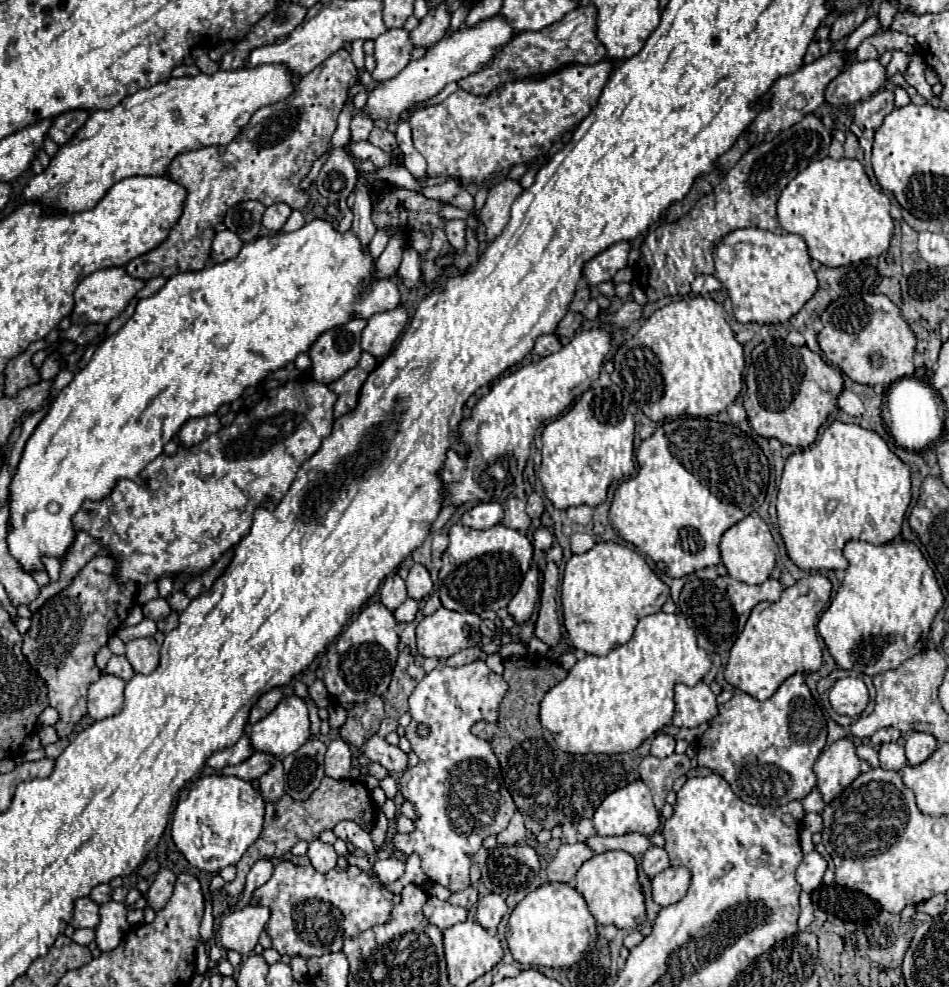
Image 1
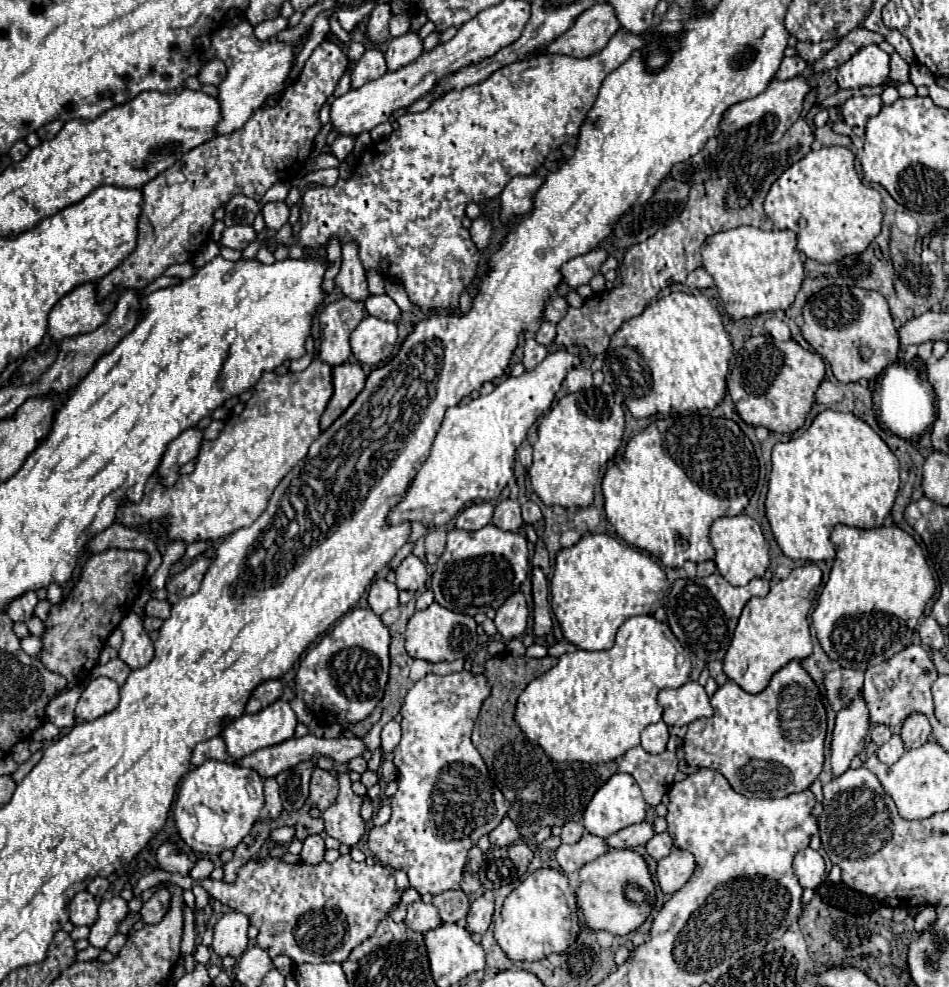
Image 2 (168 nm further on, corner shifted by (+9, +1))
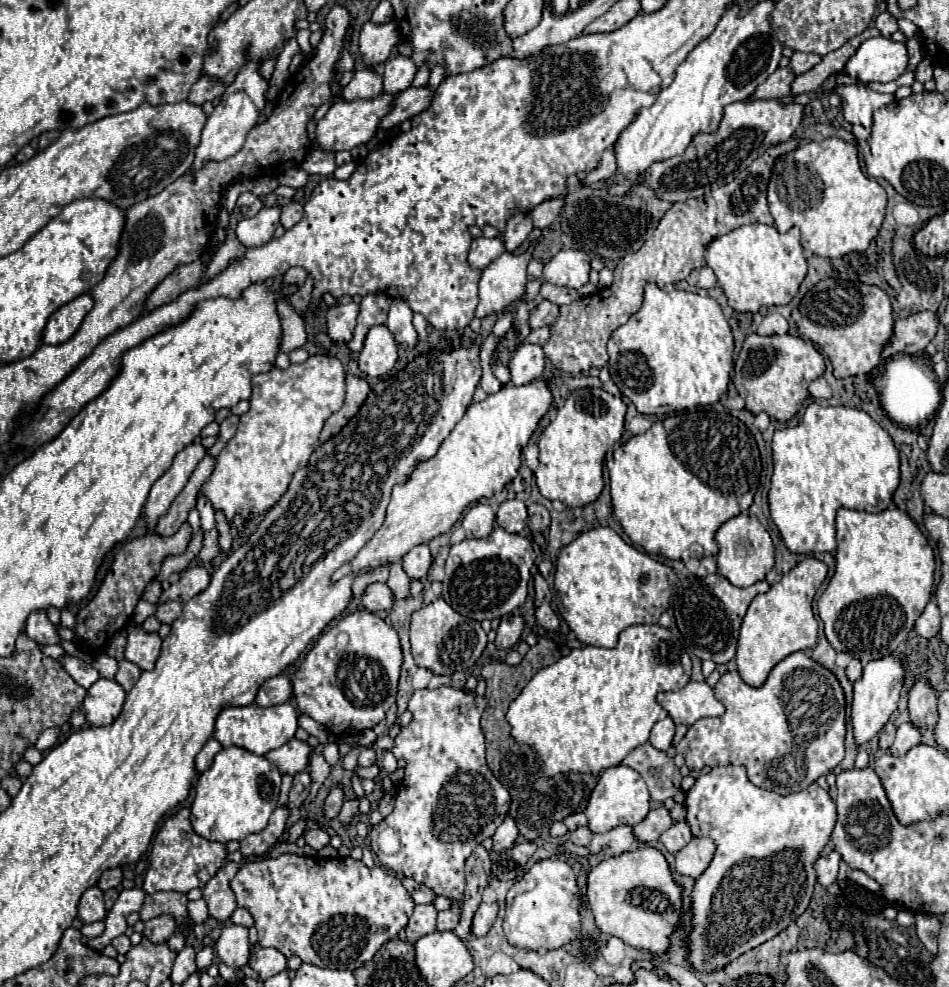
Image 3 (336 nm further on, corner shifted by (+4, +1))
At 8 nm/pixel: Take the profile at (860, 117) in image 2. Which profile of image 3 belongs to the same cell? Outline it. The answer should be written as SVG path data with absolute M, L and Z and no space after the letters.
M838 86L834 90L842 100L844 120L850 124L862 124L864 128L872 126L872 112L888 106L894 100L894 94L878 94L864 86Z

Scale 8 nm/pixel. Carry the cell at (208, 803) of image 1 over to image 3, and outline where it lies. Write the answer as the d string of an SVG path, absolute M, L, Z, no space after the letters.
M230 746L216 754L212 766L200 774L196 796L190 808L190 822L198 836L212 842L244 840L250 834L264 830L268 816L278 806L280 772L264 756Z

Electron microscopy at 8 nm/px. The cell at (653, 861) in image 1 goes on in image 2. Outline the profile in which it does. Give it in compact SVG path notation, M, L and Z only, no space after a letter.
M663 832L663 834L655 834L649 842L647 842L647 852L655 858L655 860L661 860L661 858L665 858L667 854L671 854L671 850L673 850L673 838L667 834L667 832Z

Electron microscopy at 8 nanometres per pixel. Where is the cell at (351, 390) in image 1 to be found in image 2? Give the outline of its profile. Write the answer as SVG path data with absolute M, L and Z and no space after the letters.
M345 362L333 368L333 398L321 416L321 430L327 430L365 388L365 372L357 362Z

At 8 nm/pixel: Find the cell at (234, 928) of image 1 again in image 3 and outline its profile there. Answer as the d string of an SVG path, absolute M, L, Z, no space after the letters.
M224 926L220 938L216 942L216 952L224 964L238 970L250 958L250 942L248 942L248 928L246 926Z

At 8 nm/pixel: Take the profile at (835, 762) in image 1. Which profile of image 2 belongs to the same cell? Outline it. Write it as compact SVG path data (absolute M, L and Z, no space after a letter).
M857 694L843 710L837 714L833 742L831 742L831 770L833 776L843 774L849 762L865 748L869 734L869 710L863 694Z

